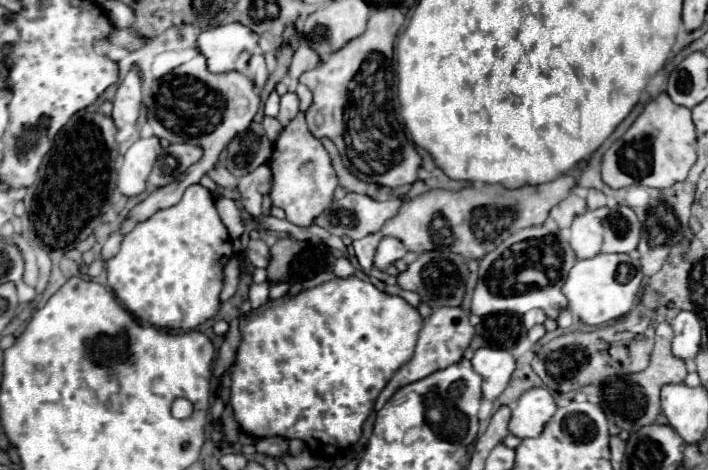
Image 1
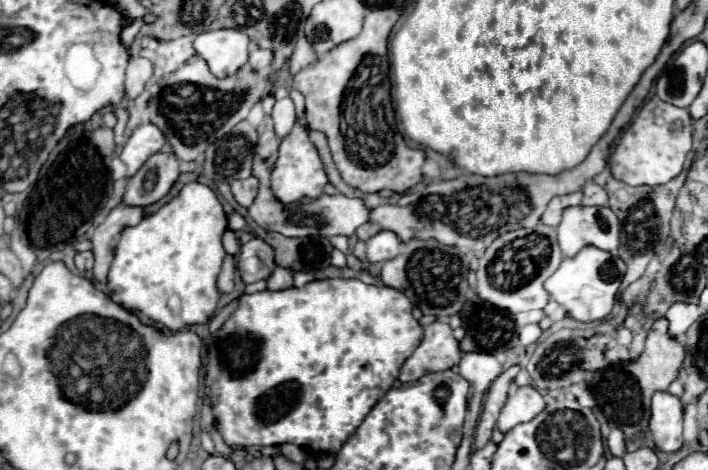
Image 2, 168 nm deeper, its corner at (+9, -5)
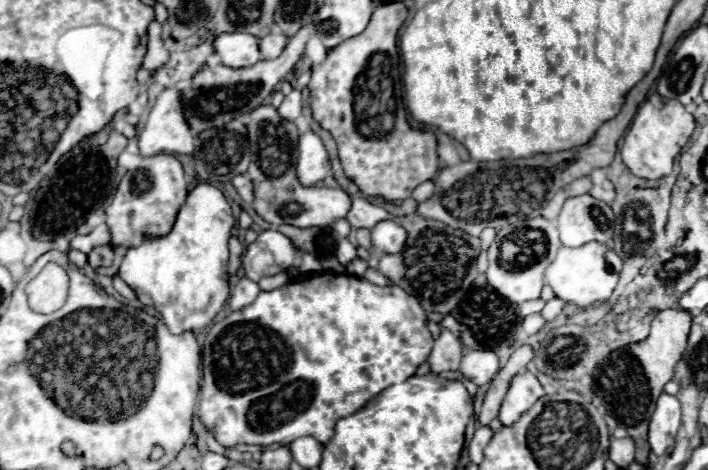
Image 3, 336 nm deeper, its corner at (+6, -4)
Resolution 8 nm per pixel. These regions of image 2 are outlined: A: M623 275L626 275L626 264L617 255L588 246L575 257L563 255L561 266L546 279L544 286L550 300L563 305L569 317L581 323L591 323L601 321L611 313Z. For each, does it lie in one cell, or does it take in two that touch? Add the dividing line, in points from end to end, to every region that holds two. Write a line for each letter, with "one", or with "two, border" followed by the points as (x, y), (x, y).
A: one

